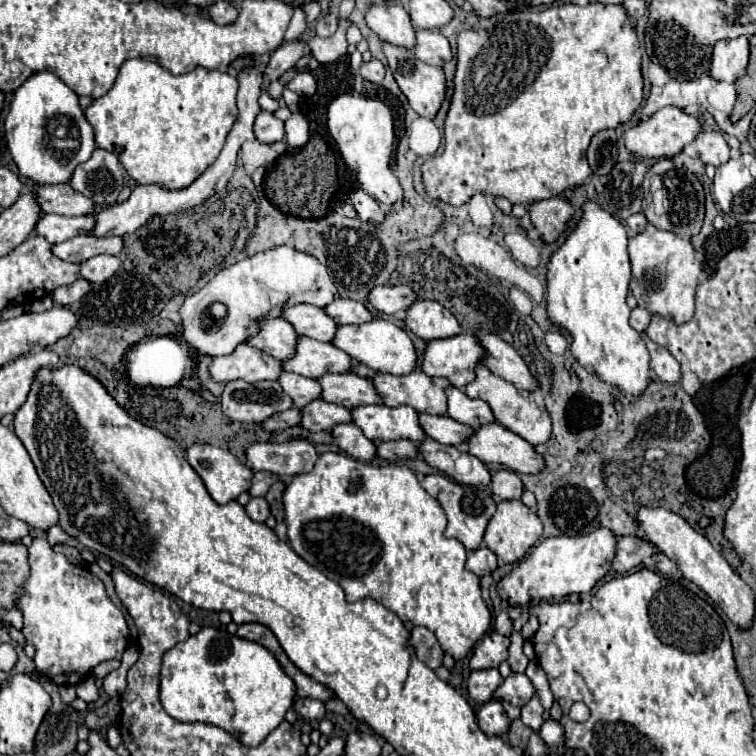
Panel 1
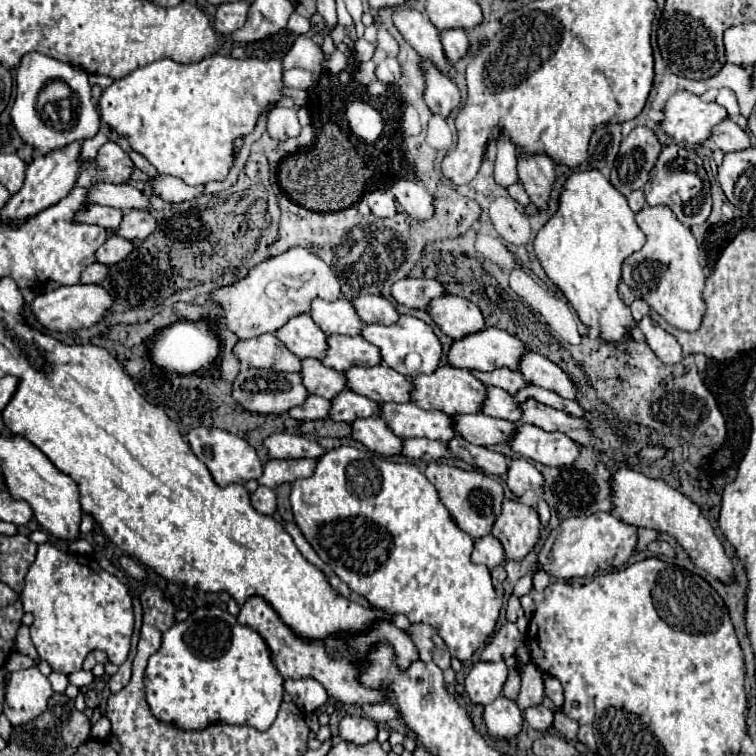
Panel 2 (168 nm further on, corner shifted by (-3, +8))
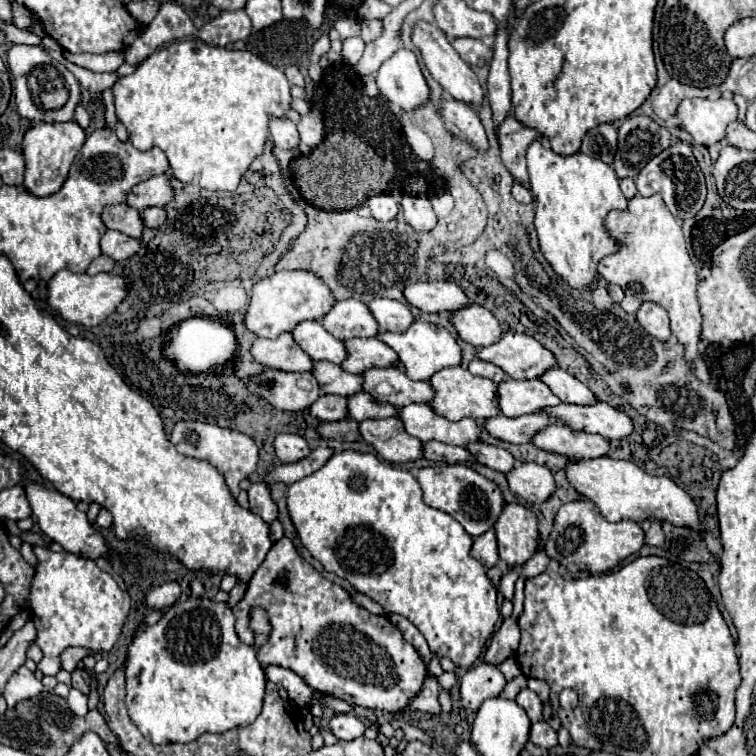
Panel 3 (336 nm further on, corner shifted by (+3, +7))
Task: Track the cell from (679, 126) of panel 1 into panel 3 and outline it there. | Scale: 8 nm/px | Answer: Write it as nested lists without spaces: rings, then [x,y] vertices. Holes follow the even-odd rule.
[[[692,98],[682,100],[676,116],[682,118],[682,128],[692,134],[694,144],[710,146],[726,138],[726,126],[736,120],[738,106],[726,98]]]

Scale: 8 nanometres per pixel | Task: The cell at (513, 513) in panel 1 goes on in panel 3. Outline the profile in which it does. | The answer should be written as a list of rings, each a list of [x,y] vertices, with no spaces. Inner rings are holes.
[[[506,504],[494,524],[500,558],[510,566],[524,566],[538,552],[538,518],[522,504]]]

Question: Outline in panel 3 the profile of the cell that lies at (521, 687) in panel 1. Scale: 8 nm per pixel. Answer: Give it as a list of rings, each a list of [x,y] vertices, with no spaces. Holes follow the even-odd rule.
[[[524,688],[524,690],[516,696],[516,704],[520,704],[520,706],[528,712],[528,718],[530,718],[532,722],[540,722],[540,720],[542,720],[542,702],[540,702],[540,698],[538,698],[532,690]]]

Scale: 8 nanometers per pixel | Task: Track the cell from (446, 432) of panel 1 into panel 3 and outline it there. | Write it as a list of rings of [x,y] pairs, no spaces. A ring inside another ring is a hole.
[[[538,412],[538,414],[528,414],[520,418],[506,418],[506,416],[496,416],[486,420],[486,430],[504,442],[512,444],[528,444],[532,438],[544,430],[546,426],[560,424],[560,420],[552,414]]]

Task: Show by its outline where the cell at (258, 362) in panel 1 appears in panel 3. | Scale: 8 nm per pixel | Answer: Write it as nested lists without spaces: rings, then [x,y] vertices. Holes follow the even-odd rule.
[[[284,332],[276,340],[258,338],[252,346],[252,356],[264,366],[284,372],[308,372],[314,368],[312,358],[294,342],[292,332]]]

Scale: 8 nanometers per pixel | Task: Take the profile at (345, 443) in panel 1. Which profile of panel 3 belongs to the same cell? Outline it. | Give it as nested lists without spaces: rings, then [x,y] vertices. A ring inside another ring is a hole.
[[[400,418],[364,420],[360,422],[362,438],[372,444],[388,462],[410,462],[422,458],[422,442],[404,430]]]

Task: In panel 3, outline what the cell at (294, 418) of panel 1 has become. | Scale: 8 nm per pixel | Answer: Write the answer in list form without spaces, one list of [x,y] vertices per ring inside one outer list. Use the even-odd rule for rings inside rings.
[[[324,394],[312,408],[308,408],[312,416],[318,420],[330,422],[330,420],[344,420],[348,416],[348,398],[346,396],[334,396],[334,394]]]

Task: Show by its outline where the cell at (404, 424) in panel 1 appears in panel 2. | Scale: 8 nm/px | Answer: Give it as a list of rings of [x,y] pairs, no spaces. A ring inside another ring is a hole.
[[[382,403],[380,417],[386,421],[394,435],[406,437],[428,437],[438,441],[448,441],[456,433],[452,429],[452,419],[442,411],[426,411],[412,403]]]

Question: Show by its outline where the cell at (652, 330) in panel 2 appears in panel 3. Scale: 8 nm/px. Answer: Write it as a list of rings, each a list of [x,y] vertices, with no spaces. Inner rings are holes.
[[[642,302],[640,310],[638,310],[638,322],[654,338],[658,338],[658,340],[668,340],[670,338],[668,314],[666,314],[666,310],[660,304],[656,304],[656,302]]]

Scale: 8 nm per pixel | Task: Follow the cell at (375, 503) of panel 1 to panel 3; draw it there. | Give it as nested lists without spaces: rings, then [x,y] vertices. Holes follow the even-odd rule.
[[[346,450],[346,452],[340,452],[340,454],[334,454],[320,470],[316,470],[314,474],[294,482],[290,488],[288,488],[288,510],[290,510],[290,518],[296,526],[296,532],[302,540],[302,546],[328,570],[328,572],[334,572],[336,576],[340,578],[346,578],[358,592],[370,596],[372,600],[376,600],[382,608],[384,608],[384,614],[390,616],[390,614],[402,614],[406,616],[420,632],[422,636],[426,638],[430,650],[438,656],[446,656],[450,658],[456,666],[460,668],[470,668],[482,654],[482,648],[486,644],[486,640],[492,636],[494,627],[496,626],[496,620],[500,616],[498,612],[497,602],[497,588],[494,588],[494,584],[488,580],[486,576],[486,570],[484,566],[474,560],[470,556],[470,548],[472,548],[472,536],[446,512],[442,510],[434,510],[430,506],[424,504],[422,500],[422,488],[418,484],[418,480],[404,468],[398,468],[390,462],[384,462],[380,458],[376,458],[374,454],[362,454],[362,452],[354,452],[354,450]]]

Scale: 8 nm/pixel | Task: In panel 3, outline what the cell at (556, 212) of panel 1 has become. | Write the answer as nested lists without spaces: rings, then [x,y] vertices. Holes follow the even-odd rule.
[[[512,112],[504,118],[504,122],[498,126],[498,140],[502,148],[502,160],[504,166],[520,180],[524,186],[528,186],[528,172],[526,172],[526,148],[532,140],[540,138],[540,132],[534,128],[528,128],[520,124]]]

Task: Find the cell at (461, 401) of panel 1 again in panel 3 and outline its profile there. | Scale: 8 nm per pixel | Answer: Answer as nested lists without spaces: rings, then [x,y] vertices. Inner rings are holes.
[[[506,380],[498,388],[500,410],[504,416],[516,418],[534,414],[550,406],[558,406],[560,398],[542,380]]]

